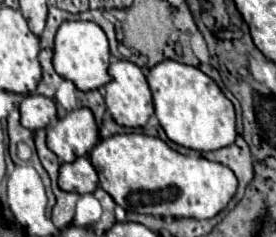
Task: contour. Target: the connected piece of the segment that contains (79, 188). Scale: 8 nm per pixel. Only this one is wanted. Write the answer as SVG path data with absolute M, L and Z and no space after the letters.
M78 157L72 163L60 165L58 185L60 185L62 191L94 193L96 187L98 187L98 175L96 175L96 169L92 167L88 157Z

